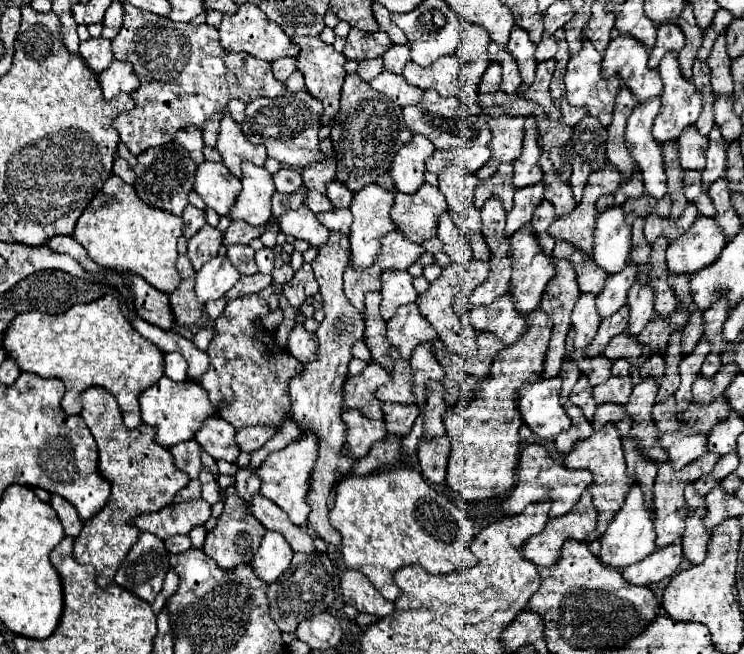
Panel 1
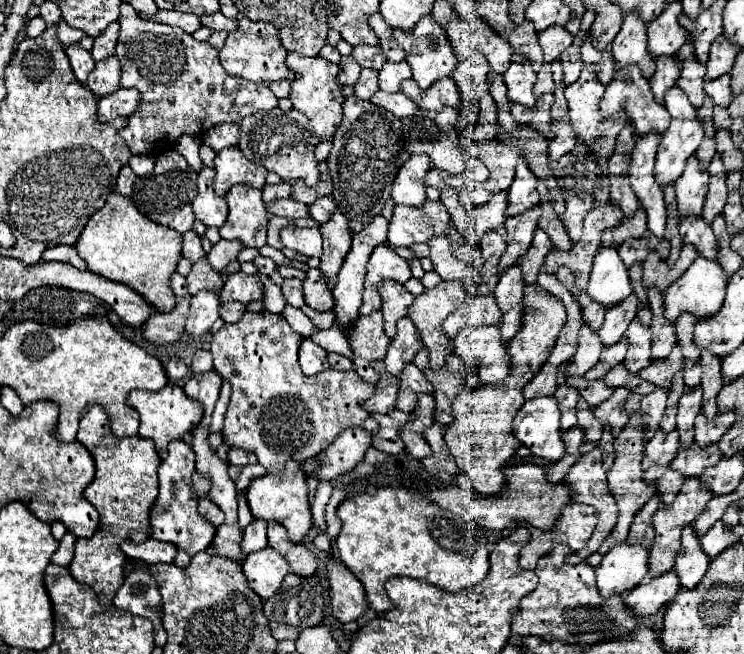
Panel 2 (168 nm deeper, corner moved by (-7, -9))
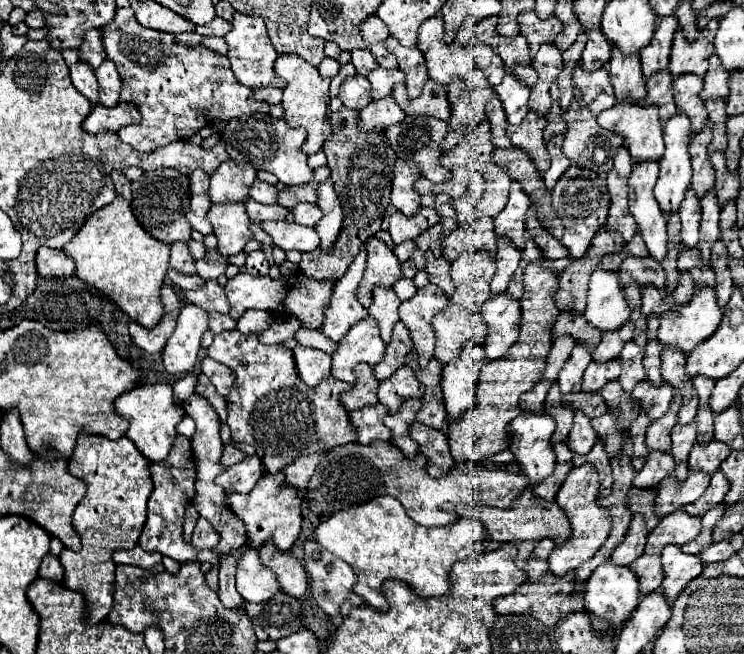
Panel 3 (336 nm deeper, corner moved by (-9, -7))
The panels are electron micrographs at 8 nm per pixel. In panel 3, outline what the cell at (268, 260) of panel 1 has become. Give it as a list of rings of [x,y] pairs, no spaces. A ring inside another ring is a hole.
[[[255,250],[255,252],[249,252],[249,254],[247,254],[245,270],[247,270],[251,276],[265,276],[265,274],[269,272],[269,264],[267,264],[267,258],[265,258],[263,250]]]

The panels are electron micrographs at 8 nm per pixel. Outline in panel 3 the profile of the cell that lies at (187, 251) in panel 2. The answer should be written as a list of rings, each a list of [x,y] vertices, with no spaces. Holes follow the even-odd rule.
[[[177,242],[177,244],[171,244],[171,256],[169,256],[169,266],[181,274],[197,274],[195,270],[195,260],[191,258],[189,250],[187,250],[187,244],[183,242]]]

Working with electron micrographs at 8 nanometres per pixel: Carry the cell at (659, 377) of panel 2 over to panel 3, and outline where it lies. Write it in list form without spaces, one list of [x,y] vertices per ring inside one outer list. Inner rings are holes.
[[[639,382],[635,386],[635,390],[631,392],[631,398],[641,406],[641,410],[649,416],[651,422],[659,420],[667,408],[669,408],[669,402],[673,400],[673,394],[675,390],[663,382],[663,386],[659,388],[653,388],[651,382]]]

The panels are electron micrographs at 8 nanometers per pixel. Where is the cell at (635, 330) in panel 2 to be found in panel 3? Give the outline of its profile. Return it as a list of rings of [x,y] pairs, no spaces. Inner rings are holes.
[[[633,340],[625,344],[621,356],[621,378],[619,384],[623,386],[623,390],[627,394],[631,394],[631,390],[635,388],[635,384],[639,384],[641,380],[645,380],[645,368],[643,368],[643,348],[639,348]]]

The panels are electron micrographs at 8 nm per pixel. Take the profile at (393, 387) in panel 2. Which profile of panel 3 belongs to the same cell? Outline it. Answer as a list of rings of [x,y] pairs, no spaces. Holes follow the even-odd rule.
[[[365,364],[355,366],[355,376],[357,376],[357,382],[353,384],[351,390],[347,390],[339,396],[339,402],[347,410],[357,410],[357,408],[363,408],[363,406],[377,404],[379,380],[373,376],[371,366],[365,366]]]

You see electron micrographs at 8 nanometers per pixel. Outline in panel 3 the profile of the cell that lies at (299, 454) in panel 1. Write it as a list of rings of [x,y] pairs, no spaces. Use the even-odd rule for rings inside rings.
[[[265,474],[255,490],[249,494],[227,494],[227,508],[235,512],[237,518],[243,520],[245,532],[247,532],[247,546],[249,548],[261,548],[267,540],[273,540],[273,544],[287,552],[293,542],[297,540],[301,532],[301,498],[297,496],[297,490],[291,486],[283,486],[283,474]]]

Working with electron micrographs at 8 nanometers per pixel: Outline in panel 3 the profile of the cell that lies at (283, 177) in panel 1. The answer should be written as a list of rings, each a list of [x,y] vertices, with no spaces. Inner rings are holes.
[[[257,180],[257,182],[253,182],[251,184],[251,198],[255,198],[257,202],[263,202],[263,204],[275,204],[277,202],[277,194],[279,194],[279,190],[275,188],[275,186],[269,186],[267,182],[261,182],[261,180]]]

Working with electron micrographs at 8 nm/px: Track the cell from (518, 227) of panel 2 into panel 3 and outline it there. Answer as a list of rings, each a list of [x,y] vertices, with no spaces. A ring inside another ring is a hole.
[[[499,238],[497,240],[497,254],[495,254],[497,270],[491,280],[493,294],[503,294],[507,290],[509,280],[519,266],[519,260],[521,260],[521,250],[515,250],[515,246],[511,246],[511,242],[507,238]]]

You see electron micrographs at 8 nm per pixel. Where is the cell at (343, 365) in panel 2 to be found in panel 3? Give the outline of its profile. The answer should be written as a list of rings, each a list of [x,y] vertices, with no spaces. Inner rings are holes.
[[[303,328],[303,330],[297,330],[293,338],[297,340],[297,344],[319,348],[319,350],[323,350],[327,354],[333,354],[335,348],[337,348],[337,344],[331,342],[331,340],[327,340],[323,334],[319,334],[319,330],[307,330],[307,328]]]

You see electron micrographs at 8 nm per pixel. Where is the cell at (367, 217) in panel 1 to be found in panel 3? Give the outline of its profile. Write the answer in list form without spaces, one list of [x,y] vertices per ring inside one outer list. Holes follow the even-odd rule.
[[[361,246],[361,252],[355,256],[345,276],[335,282],[329,306],[323,310],[325,320],[319,330],[331,342],[339,342],[355,322],[367,318],[367,310],[355,300],[355,290],[363,278],[363,270],[365,270],[365,246]]]

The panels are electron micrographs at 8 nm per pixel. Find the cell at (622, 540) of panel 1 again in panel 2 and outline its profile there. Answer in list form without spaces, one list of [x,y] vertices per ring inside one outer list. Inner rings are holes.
[[[641,542],[615,544],[601,560],[597,574],[597,588],[601,596],[611,596],[613,592],[629,592],[639,586],[649,574],[649,548]]]

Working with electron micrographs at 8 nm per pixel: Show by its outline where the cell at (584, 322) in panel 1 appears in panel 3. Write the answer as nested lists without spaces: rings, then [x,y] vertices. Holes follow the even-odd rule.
[[[575,346],[575,350],[571,352],[571,358],[565,362],[563,370],[559,372],[561,394],[581,390],[581,378],[589,362],[591,362],[591,350],[585,346]]]

